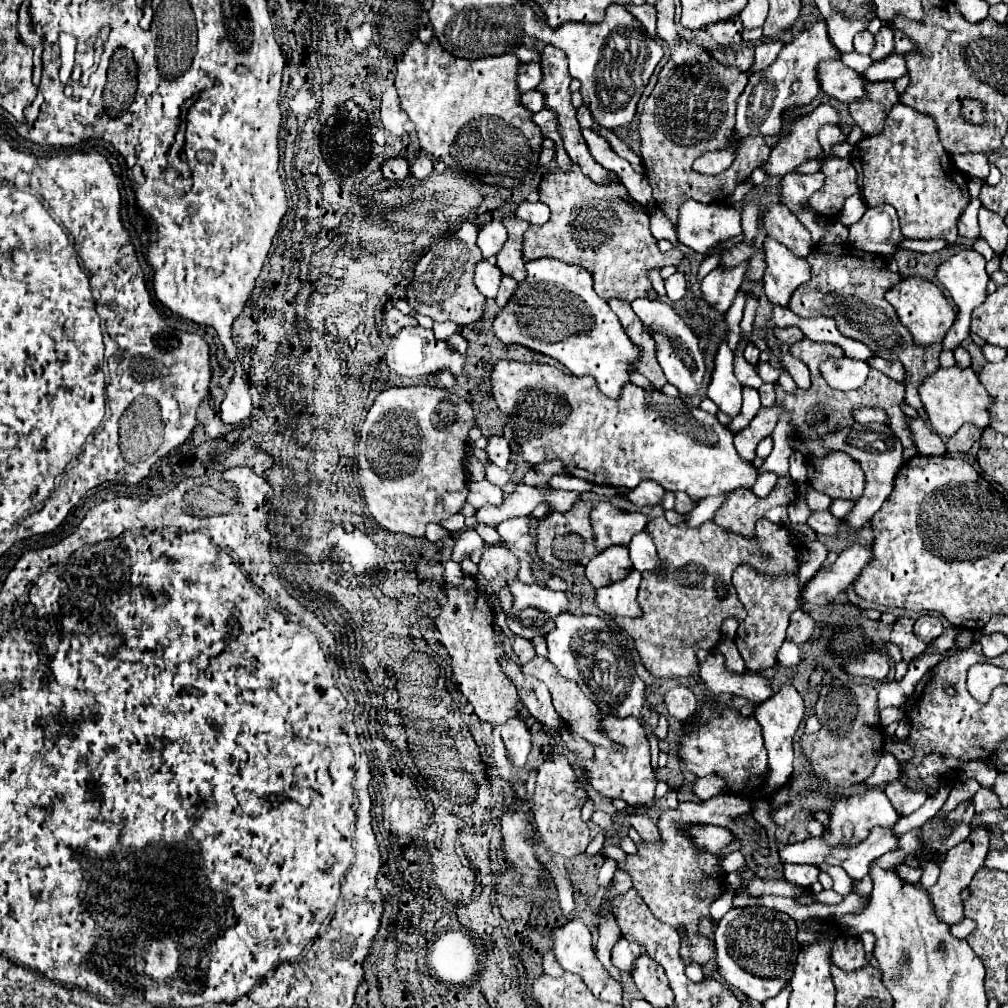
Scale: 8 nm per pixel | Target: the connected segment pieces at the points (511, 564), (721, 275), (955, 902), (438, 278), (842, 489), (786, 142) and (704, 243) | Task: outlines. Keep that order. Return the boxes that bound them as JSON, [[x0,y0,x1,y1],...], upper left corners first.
[[478,544,518,612],[702,266,746,314],[928,826,990,924],[406,222,486,326],[808,454,864,500],[764,104,840,178],[678,200,742,254]]

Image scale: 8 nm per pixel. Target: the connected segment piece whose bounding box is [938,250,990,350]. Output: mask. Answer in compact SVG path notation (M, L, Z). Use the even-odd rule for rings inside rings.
M962 250L962 252L954 254L950 260L946 260L944 264L938 266L938 280L940 280L940 284L948 290L950 298L954 300L954 304L958 306L956 322L954 322L952 328L948 330L946 338L942 340L942 346L948 348L948 350L958 348L960 342L962 342L964 338L968 338L968 334L970 334L970 328L968 328L968 326L970 326L970 314L972 314L972 310L974 310L978 304L982 304L982 302L986 300L986 286L988 286L990 276L986 274L984 266L986 266L986 260L984 260L978 252L974 252L974 250Z

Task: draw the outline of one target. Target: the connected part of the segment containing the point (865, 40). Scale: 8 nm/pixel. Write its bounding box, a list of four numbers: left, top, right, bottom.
[854,30,874,54]

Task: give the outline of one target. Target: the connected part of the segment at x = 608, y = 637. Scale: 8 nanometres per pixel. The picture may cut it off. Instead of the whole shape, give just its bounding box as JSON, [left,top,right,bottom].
[546,614,646,716]

